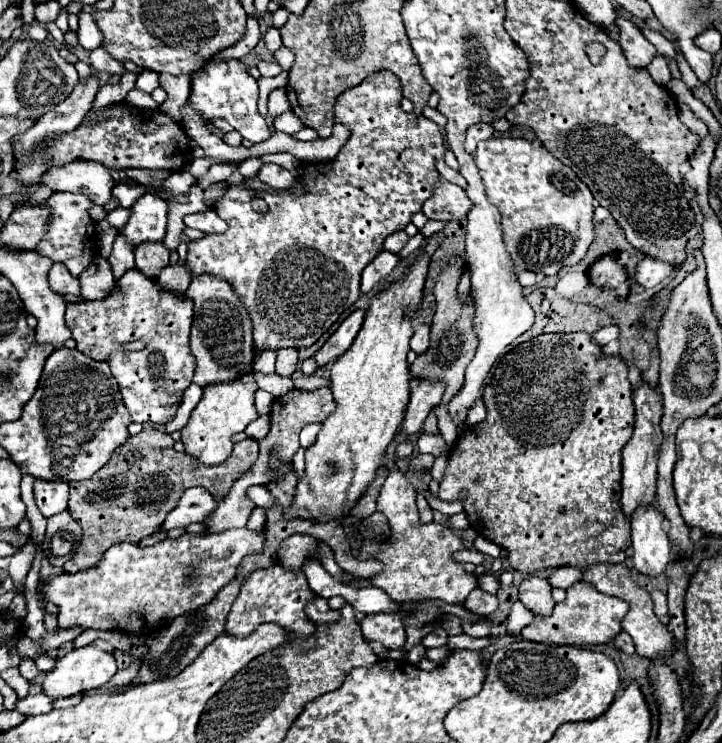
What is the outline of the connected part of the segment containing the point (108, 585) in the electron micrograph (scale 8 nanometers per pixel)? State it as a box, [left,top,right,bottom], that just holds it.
[38,530,264,634]

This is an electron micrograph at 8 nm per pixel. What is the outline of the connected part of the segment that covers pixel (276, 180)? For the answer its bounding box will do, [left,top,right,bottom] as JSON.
[256,164,294,188]

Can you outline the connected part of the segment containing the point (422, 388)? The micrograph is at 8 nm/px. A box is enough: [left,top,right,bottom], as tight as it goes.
[400,382,444,438]

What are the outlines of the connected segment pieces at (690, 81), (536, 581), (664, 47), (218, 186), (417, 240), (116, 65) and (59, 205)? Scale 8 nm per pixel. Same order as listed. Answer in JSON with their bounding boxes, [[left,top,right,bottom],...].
[[678,56,702,88],[518,574,554,614],[634,18,678,60],[204,182,228,206],[398,232,424,258],[90,48,126,76],[38,192,96,276]]

